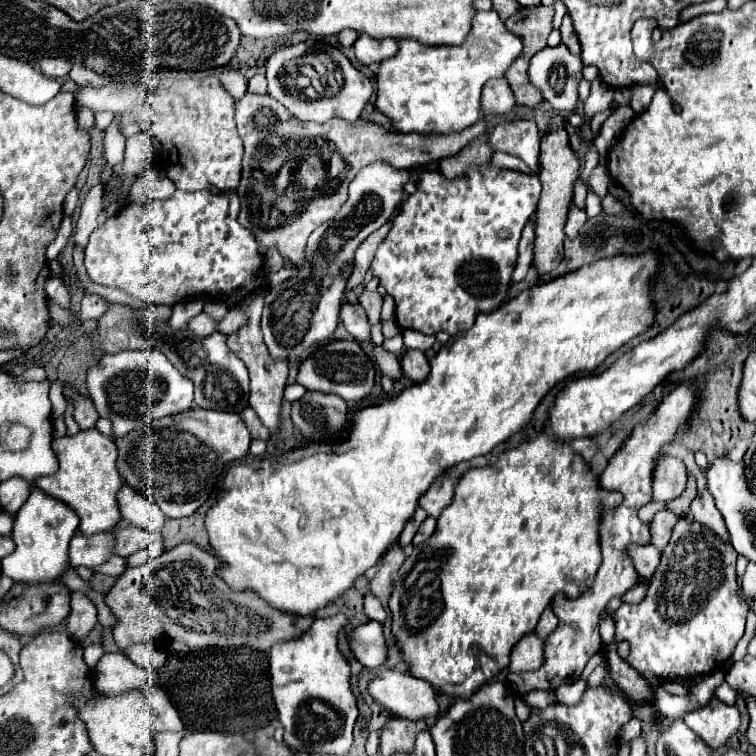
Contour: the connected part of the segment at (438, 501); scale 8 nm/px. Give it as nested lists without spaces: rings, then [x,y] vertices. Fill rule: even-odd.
[[[438,477],[428,491],[420,497],[418,505],[434,519],[442,513],[444,507],[448,507],[454,501],[454,483],[448,477]]]

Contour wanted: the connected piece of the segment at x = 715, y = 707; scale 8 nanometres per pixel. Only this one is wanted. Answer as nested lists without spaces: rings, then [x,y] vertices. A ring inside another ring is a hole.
[[[712,699],[710,705],[688,713],[684,723],[712,749],[720,749],[740,727],[740,713],[732,705],[724,705],[720,699]]]

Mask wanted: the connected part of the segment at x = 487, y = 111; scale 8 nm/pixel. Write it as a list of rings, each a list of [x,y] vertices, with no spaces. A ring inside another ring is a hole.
[[[504,77],[498,81],[488,81],[484,85],[484,89],[488,89],[488,97],[482,97],[482,115],[484,117],[486,115],[504,115],[516,105],[512,89]]]

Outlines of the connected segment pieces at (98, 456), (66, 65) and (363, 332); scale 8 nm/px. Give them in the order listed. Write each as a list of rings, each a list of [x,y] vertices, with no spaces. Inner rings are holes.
[[[98,429],[78,431],[74,437],[60,437],[52,443],[60,469],[52,477],[38,477],[34,485],[46,495],[62,501],[80,517],[78,531],[82,535],[96,535],[110,531],[120,521],[116,493],[122,487],[122,477],[116,471],[116,445],[112,439],[98,433]]]
[[[46,57],[46,59],[40,59],[40,73],[46,75],[46,77],[52,77],[52,79],[60,79],[60,77],[66,77],[70,73],[70,61],[66,59],[52,59],[52,57]]]
[[[344,303],[342,311],[340,311],[340,319],[346,327],[346,331],[360,343],[368,343],[370,347],[374,347],[372,339],[370,339],[370,323],[368,317],[364,313],[364,309],[360,305],[352,305],[352,303]]]

